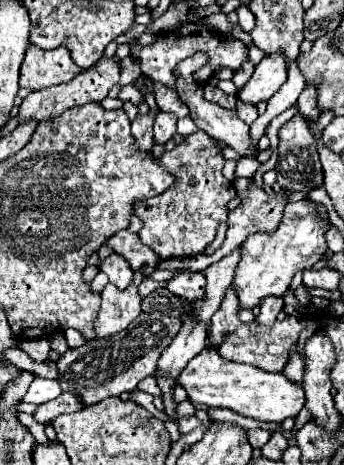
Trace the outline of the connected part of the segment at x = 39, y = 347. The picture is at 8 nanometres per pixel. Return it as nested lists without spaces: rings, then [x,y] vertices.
[[[40,337],[40,339],[26,339],[26,341],[18,341],[18,347],[22,351],[26,351],[34,361],[44,363],[48,359],[48,351],[50,351],[50,339],[48,337]]]

